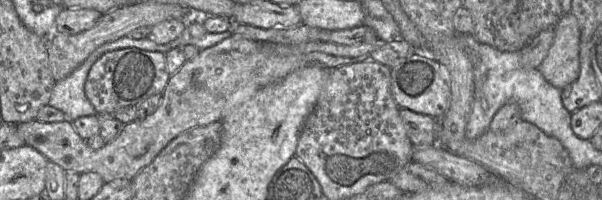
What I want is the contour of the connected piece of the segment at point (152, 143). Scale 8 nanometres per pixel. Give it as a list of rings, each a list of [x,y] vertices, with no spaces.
[[[232,36],[211,48],[201,50],[170,76],[161,94],[161,103],[153,114],[143,120],[125,124],[121,133],[100,149],[91,149],[68,120],[53,123],[33,120],[17,124],[17,130],[25,145],[31,146],[64,171],[78,174],[94,172],[101,176],[104,183],[116,179],[132,180],[180,134],[195,127],[222,121],[231,110],[250,99],[257,89],[276,83],[305,66],[294,56],[263,53],[261,43]]]

